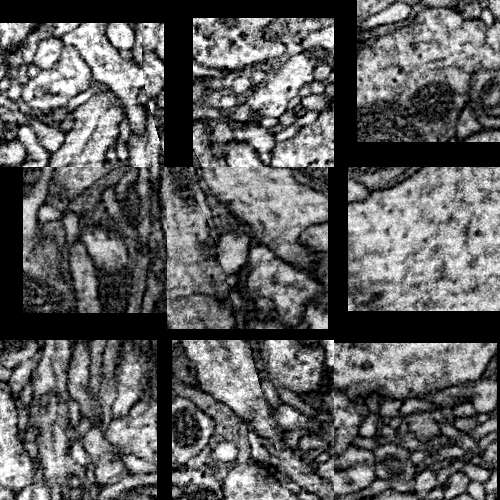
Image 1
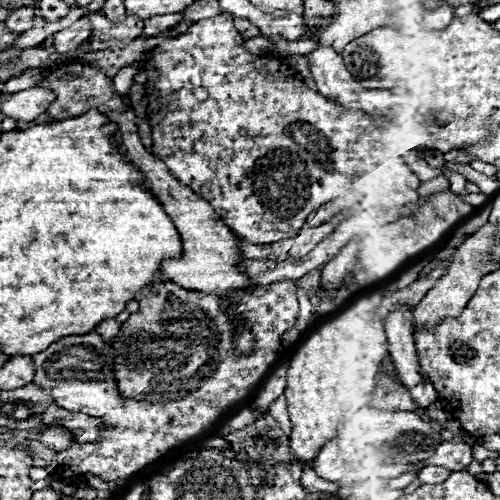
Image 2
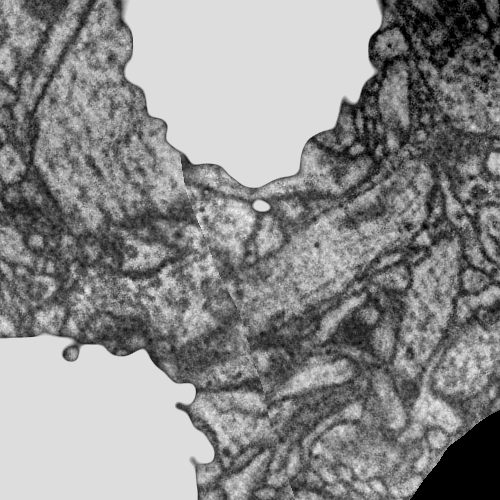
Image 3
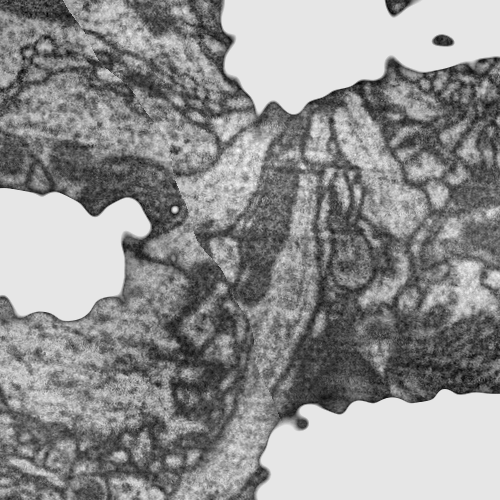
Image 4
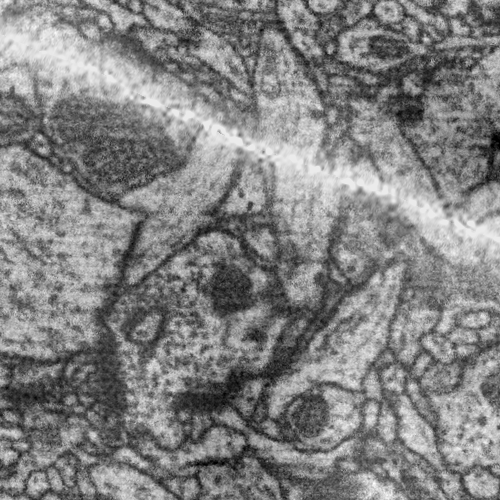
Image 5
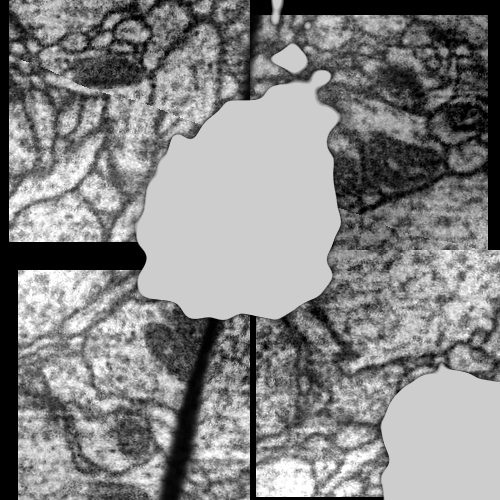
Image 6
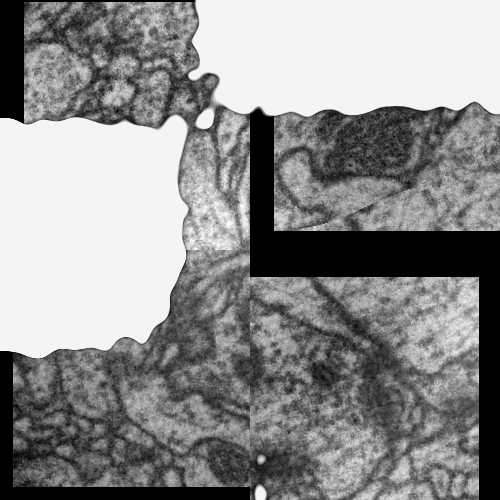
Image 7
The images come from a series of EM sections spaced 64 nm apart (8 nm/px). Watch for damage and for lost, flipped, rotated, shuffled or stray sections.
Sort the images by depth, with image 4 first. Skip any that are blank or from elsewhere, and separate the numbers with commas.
4, 1, 3, 5, 7, 2, 6

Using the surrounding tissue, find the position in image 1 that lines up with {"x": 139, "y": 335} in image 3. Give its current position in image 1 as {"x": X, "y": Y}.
{"x": 290, "y": 412}

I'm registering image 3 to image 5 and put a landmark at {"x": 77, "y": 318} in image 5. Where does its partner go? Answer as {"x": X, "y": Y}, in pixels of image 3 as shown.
{"x": 107, "y": 193}

